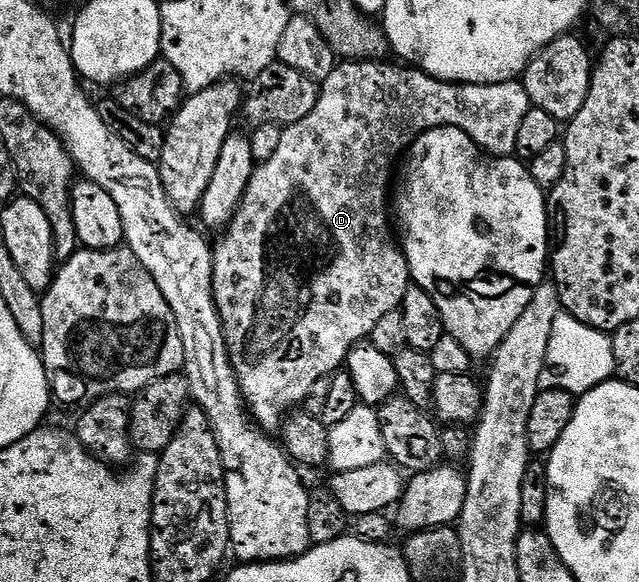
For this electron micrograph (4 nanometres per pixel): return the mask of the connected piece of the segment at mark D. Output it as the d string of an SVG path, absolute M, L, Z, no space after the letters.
M344 61L333 69L330 73L330 77L326 77L319 84L318 90L320 96L318 101L314 105L314 109L310 109L310 113L306 113L306 117L302 117L302 121L297 123L287 124L280 132L280 140L278 141L278 150L274 153L274 157L270 157L267 161L259 164L253 170L250 181L248 182L248 188L244 194L244 199L240 203L240 210L236 212L236 216L232 219L231 223L226 228L226 234L224 240L220 243L220 248L217 246L214 251L214 258L212 260L212 292L216 298L216 308L220 311L220 324L224 326L224 338L222 340L223 346L228 346L228 359L230 362L231 370L236 373L236 380L240 382L240 389L244 392L247 402L249 404L256 403L260 399L260 403L264 407L292 407L295 403L300 403L308 394L312 391L312 386L315 385L319 379L327 380L333 373L341 370L342 364L347 360L348 354L352 352L352 348L357 343L365 342L371 336L374 325L378 325L378 321L382 321L382 317L386 317L386 313L391 311L401 310L404 294L406 289L410 285L410 276L408 273L408 262L404 256L401 244L394 238L394 231L388 228L388 219L390 223L390 184L394 179L394 171L392 175L392 166L397 163L398 160L407 152L411 147L413 141L418 138L422 133L426 133L430 129L438 129L439 127L453 127L454 129L462 129L468 134L476 144L479 145L480 150L497 157L508 157L516 150L516 142L518 141L518 129L522 129L522 117L526 117L526 113L530 109L528 102L528 94L524 88L523 82L513 81L511 83L495 83L494 85L470 85L469 83L443 83L441 79L435 79L432 75L427 75L425 71L419 69L413 69L411 66L397 65L395 62L388 63L389 61Z

